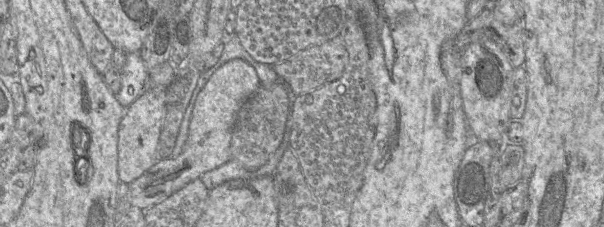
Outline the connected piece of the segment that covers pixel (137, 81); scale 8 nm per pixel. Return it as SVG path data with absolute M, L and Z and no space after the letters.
M140 52L126 53L126 62L121 69L121 88L116 94L118 102L128 108L147 88L149 72L140 55Z

